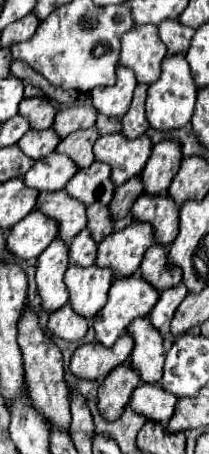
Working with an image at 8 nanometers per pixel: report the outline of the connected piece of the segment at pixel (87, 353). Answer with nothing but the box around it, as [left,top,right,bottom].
[71,335,133,379]

